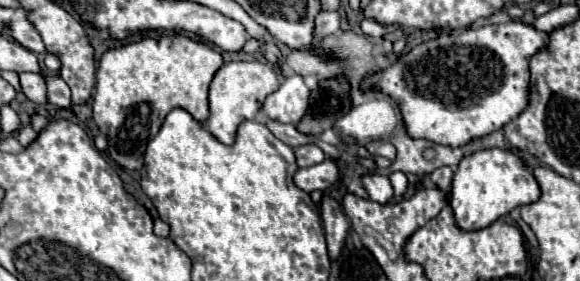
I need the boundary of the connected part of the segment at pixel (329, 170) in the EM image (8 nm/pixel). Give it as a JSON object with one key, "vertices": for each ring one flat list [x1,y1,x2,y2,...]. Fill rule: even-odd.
{"vertices":[[328,158,316,166,300,168,294,176,294,182,304,192,314,192,314,190,328,190,338,180,338,176,340,174,338,174,336,160]]}

